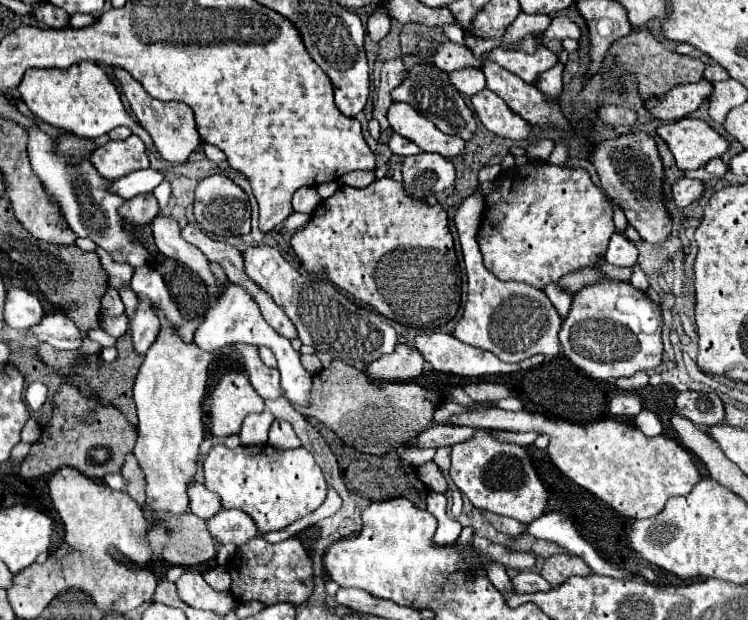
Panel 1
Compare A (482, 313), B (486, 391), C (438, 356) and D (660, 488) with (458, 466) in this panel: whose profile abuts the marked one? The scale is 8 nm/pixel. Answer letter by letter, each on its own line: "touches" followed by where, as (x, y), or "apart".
A: apart
B: apart
C: apart
D: touches (486, 428)

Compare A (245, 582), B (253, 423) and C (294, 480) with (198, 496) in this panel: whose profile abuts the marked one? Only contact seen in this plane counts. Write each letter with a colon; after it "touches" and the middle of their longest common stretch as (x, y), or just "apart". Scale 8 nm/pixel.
A: apart
B: apart
C: touches (214, 493)

